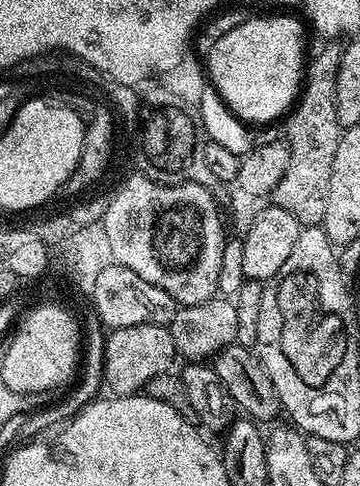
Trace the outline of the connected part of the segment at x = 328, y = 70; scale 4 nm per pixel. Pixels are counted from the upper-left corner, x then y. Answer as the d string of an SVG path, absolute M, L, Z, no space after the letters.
M333 40L308 59L303 70L303 85L295 105L288 111L284 141L289 147L289 163L283 178L275 184L272 205L291 212L302 227L320 225L327 212L327 191L331 189L331 164L335 164L335 148L339 148L343 128L335 112L335 84L339 76L339 60L343 46Z

